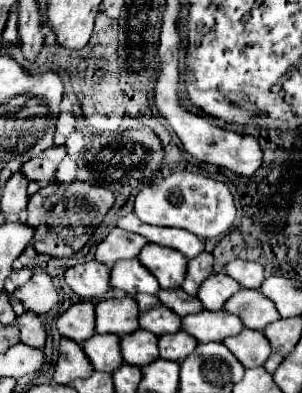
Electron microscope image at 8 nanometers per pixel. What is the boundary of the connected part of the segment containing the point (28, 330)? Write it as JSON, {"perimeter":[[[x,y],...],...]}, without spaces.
{"perimeter":[[[28,310],[22,316],[18,316],[16,322],[20,326],[20,342],[30,344],[34,348],[44,348],[46,326],[44,326],[44,322],[42,322],[40,316],[30,314],[30,310]]]}

